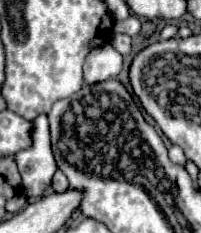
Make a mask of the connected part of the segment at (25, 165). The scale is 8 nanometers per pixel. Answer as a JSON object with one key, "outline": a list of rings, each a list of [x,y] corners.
{"outline":[[[38,115],[34,119],[32,131],[32,147],[16,153],[18,171],[22,175],[24,193],[28,197],[42,197],[52,183],[56,173],[56,161],[50,147],[50,131],[48,131],[48,115]]]}

